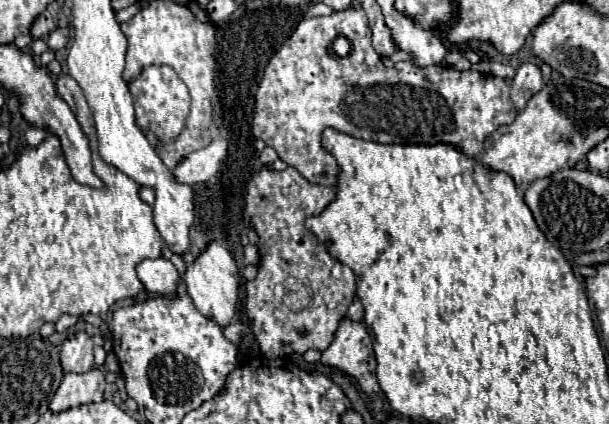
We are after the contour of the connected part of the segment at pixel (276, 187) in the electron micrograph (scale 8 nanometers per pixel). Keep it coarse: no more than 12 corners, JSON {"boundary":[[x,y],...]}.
{"boundary":[[263,168],[245,310],[269,358],[321,350],[355,296],[307,216],[333,186]]}

